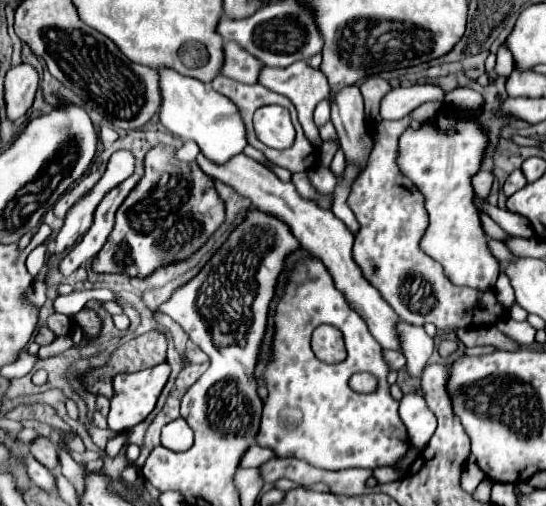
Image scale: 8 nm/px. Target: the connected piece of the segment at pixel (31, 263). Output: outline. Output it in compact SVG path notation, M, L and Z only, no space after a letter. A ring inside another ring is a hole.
M47 238L45 244L40 244L29 254L29 258L27 258L27 270L29 270L31 276L39 274L39 270L41 270L46 262L47 252L51 250L51 246L53 246L53 241ZM45 248L47 248L47 250L45 250Z

